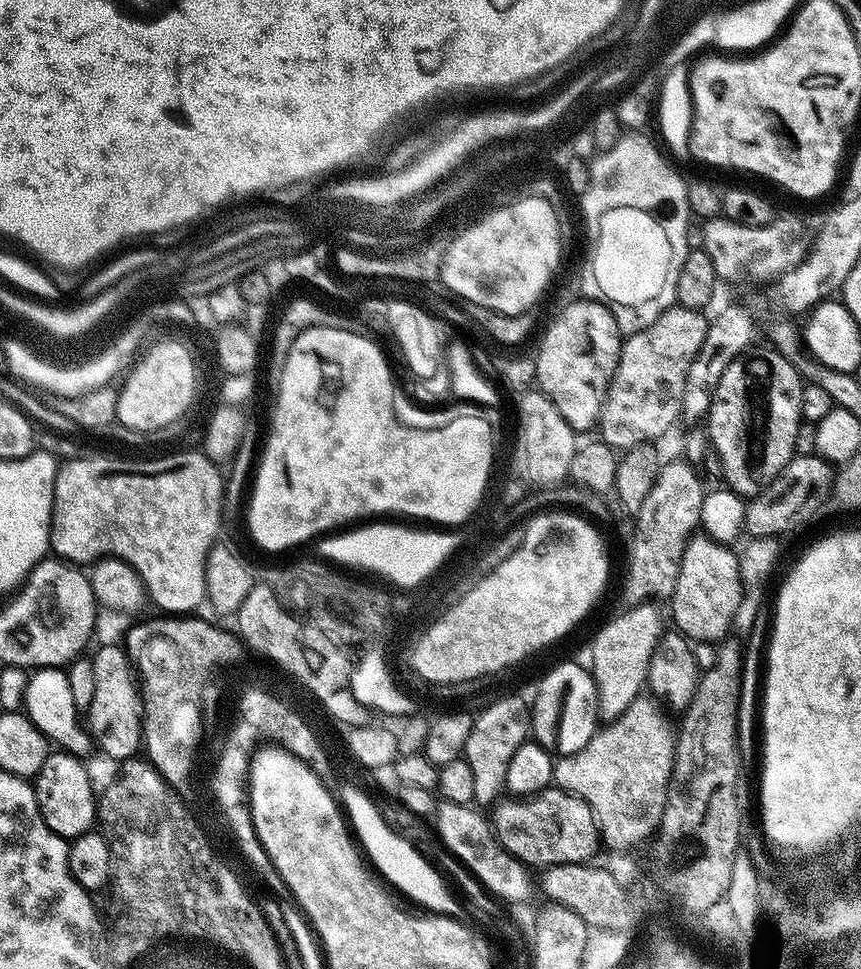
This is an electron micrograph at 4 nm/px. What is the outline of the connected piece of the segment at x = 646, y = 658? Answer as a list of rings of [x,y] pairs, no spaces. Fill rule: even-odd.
[[[648,608],[629,612],[624,619],[618,620],[612,627],[603,629],[596,649],[590,657],[590,671],[596,683],[598,694],[598,716],[607,722],[618,719],[645,691],[648,682],[650,658],[658,646],[662,635],[662,625]]]

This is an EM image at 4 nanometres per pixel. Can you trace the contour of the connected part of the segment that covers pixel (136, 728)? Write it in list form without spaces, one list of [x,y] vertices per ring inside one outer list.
[[[120,644],[102,645],[95,651],[90,656],[94,670],[94,698],[86,711],[86,728],[95,747],[101,748],[104,756],[119,762],[133,759],[141,751],[144,738],[144,708],[134,664]]]

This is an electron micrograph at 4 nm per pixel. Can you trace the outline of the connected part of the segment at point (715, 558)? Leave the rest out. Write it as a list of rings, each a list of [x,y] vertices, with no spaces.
[[[694,534],[688,539],[686,550],[682,554],[682,566],[678,570],[678,582],[674,582],[674,590],[670,597],[670,620],[675,631],[682,633],[692,642],[706,642],[716,644],[727,634],[733,631],[738,614],[738,606],[744,597],[744,587],[740,581],[739,555],[727,544],[719,544],[709,536]]]

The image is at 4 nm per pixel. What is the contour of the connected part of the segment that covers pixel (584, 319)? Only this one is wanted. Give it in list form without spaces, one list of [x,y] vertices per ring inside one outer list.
[[[596,300],[568,302],[558,312],[557,320],[545,330],[540,349],[534,353],[539,391],[558,406],[558,414],[566,418],[577,434],[597,427],[622,343],[622,333],[611,307]]]

